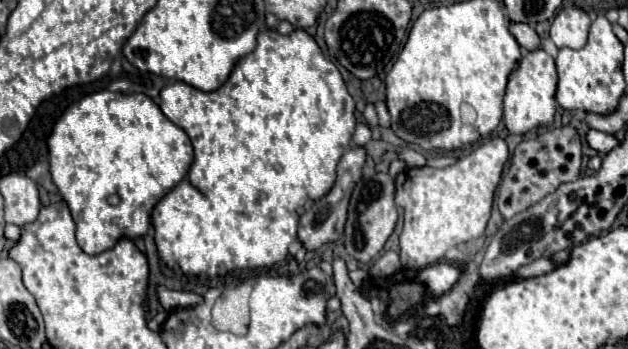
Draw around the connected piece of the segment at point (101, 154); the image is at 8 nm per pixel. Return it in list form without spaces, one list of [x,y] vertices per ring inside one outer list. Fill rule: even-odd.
[[[101,90],[73,102],[63,116],[55,122],[49,136],[49,162],[51,176],[57,184],[63,200],[69,204],[77,224],[77,242],[87,254],[99,254],[109,250],[119,236],[141,236],[149,230],[149,212],[159,196],[177,186],[191,166],[193,150],[189,136],[175,126],[159,106],[145,94],[125,96],[121,92]],[[111,194],[119,194],[121,202],[111,206],[107,200]]]

